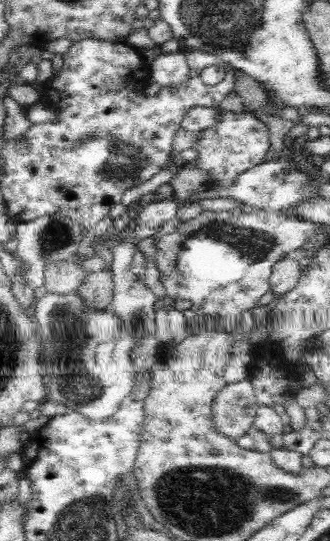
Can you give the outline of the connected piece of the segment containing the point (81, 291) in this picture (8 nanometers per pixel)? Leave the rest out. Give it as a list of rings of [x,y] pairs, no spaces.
[[[111,271],[89,273],[76,293],[83,299],[84,306],[95,310],[109,309],[113,301],[113,273]]]

